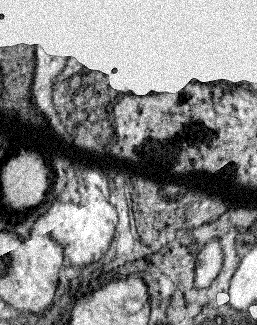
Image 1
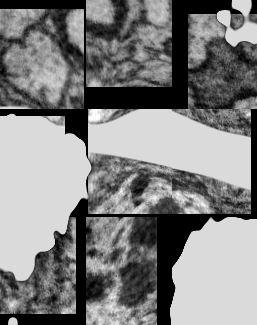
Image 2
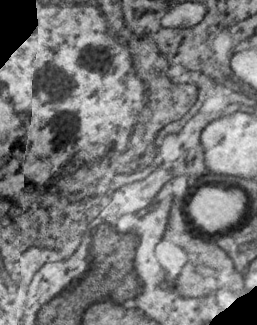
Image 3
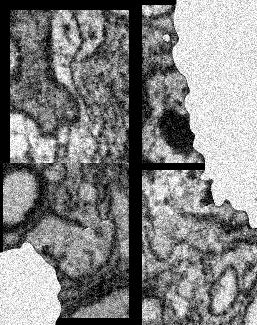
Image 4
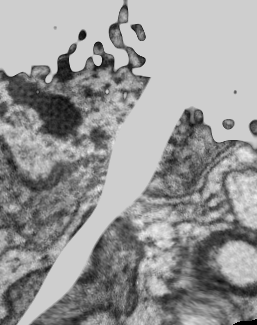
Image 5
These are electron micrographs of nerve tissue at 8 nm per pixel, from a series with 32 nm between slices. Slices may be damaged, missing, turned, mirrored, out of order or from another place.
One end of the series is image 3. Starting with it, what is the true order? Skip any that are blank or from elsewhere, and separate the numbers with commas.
3, 4, 2, 1, 5

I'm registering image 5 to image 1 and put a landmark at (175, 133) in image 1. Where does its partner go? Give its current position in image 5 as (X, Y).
(30, 107)

